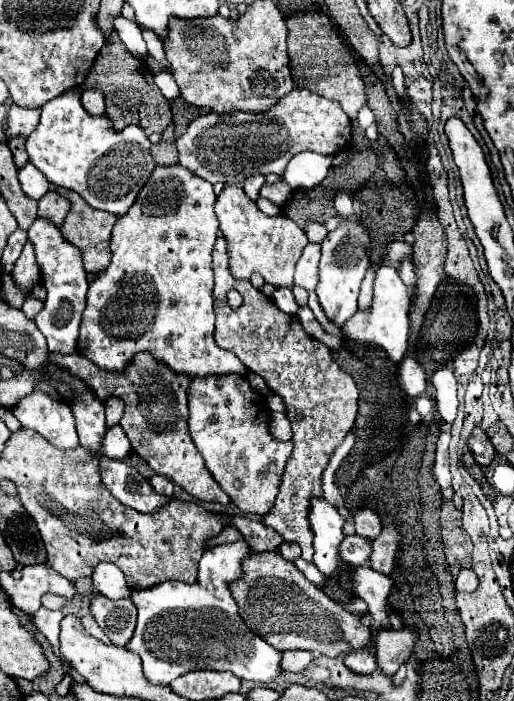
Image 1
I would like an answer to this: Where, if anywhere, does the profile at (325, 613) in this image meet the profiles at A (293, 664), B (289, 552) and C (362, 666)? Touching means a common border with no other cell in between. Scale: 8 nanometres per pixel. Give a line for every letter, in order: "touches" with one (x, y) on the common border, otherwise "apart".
A: touches (300, 649)
B: touches (284, 558)
C: touches (357, 649)

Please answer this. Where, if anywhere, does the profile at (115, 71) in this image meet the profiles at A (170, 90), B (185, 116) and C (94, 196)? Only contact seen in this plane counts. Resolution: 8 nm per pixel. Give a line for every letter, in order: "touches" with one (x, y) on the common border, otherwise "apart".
A: touches (160, 90)
B: touches (171, 112)
C: touches (125, 126)

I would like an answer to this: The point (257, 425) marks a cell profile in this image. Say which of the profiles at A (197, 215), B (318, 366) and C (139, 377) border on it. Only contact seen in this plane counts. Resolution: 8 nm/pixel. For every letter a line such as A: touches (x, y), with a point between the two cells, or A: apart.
A: touches (218, 376)
B: touches (281, 478)
C: touches (198, 449)

